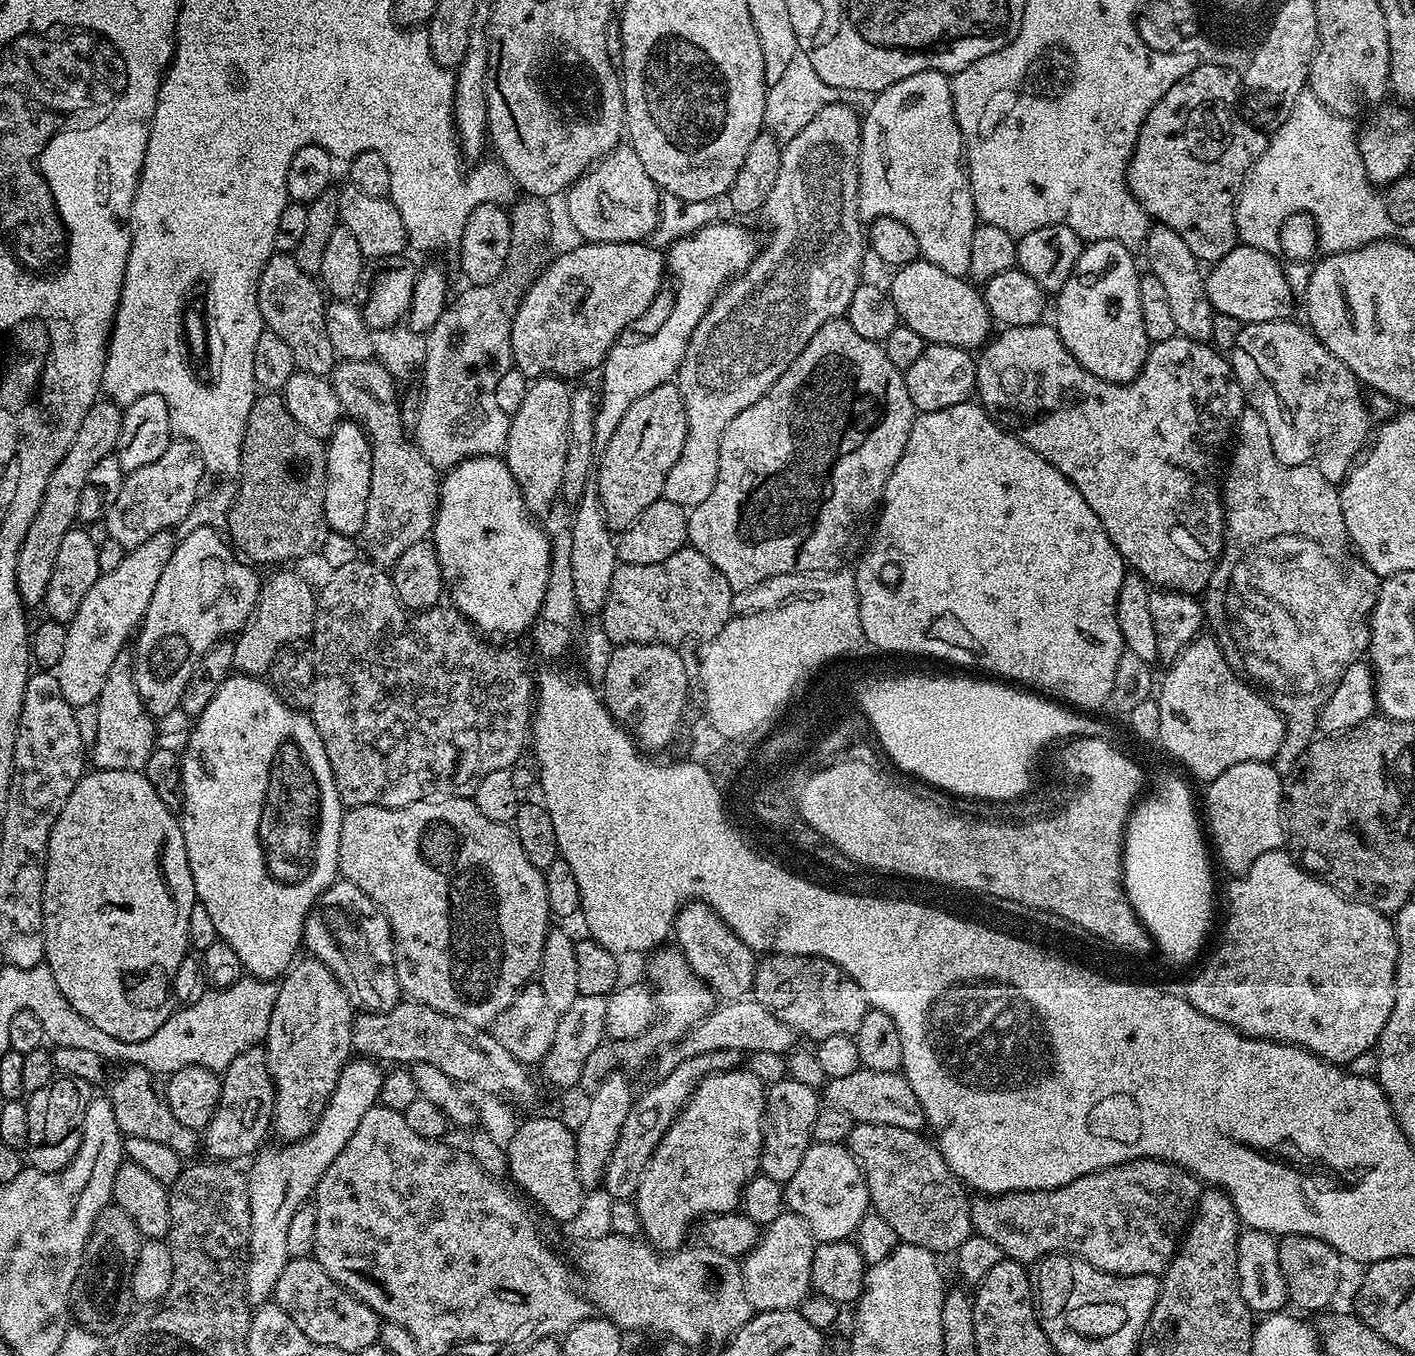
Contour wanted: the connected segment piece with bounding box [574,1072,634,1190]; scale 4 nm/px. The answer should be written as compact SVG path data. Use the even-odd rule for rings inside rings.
M620 1072L607 1076L591 1093L590 1111L582 1126L575 1129L576 1165L578 1166L578 1182L586 1190L599 1189L604 1182L606 1166L614 1154L614 1142L618 1142L618 1134L622 1122L626 1122L626 1114L630 1114L634 1092L631 1092L627 1080Z

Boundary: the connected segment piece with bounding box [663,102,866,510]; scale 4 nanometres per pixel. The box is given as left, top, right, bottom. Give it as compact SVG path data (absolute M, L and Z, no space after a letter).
M833 102L827 104L794 138L790 138L783 145L780 153L780 165L778 166L778 178L774 178L774 190L770 190L770 198L766 198L762 209L762 217L768 223L768 228L772 233L768 236L768 241L764 244L764 249L760 253L751 257L750 263L733 279L726 283L716 295L716 299L708 306L708 309L702 314L701 321L698 322L697 328L693 330L686 346L685 356L681 360L680 369L674 377L674 383L680 389L682 402L686 410L686 440L682 446L682 454L678 454L678 462L674 462L674 470L666 474L666 486L664 487L663 499L674 502L679 508L691 510L698 506L698 502L706 502L710 490L714 490L714 482L718 474L718 450L722 446L722 434L726 434L726 426L746 410L746 406L754 406L774 382L788 369L790 362L802 354L806 342L826 326L826 322L841 319L847 313L850 306L850 298L854 290L862 283L860 276L860 263L866 256L866 232L862 227L862 217L860 215L860 126L861 117L858 115L855 107L847 103Z

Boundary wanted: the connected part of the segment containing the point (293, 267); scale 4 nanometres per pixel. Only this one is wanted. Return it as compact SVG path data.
M273 254L262 270L256 293L265 329L278 334L278 338L290 346L297 369L309 376L331 377L338 357L326 330L326 296L321 285L301 270L295 255Z

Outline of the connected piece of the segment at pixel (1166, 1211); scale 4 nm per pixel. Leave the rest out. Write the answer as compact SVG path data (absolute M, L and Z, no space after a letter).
M1159 1158L1128 1160L1125 1164L1115 1164L1101 1172L1074 1178L1074 1182L1061 1188L1039 1192L1001 1192L987 1198L976 1198L980 1200L973 1199L972 1227L975 1235L994 1242L1007 1259L1017 1260L1025 1266L1035 1265L1045 1256L1071 1254L1093 1264L1098 1270L1113 1272L1116 1276L1159 1277L1176 1257L1176 1249L1180 1247L1196 1211L1201 1191L1201 1181L1179 1164Z

